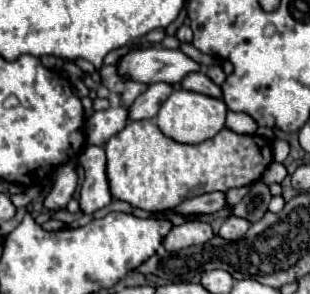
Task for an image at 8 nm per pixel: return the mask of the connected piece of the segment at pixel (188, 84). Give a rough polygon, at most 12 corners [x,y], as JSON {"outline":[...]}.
{"outline":[[203,71],[189,73],[181,87],[221,99],[221,87]]}

